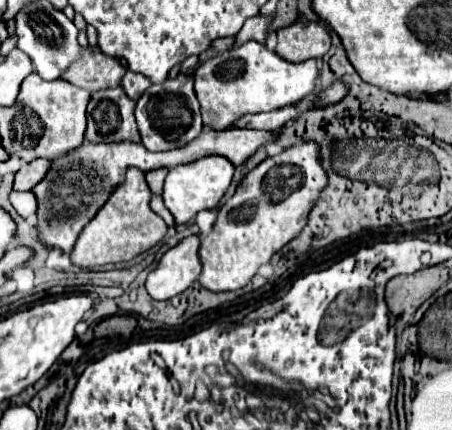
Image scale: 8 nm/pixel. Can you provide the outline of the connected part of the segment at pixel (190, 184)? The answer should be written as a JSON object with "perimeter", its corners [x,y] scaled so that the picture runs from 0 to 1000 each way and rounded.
{"perimeter":[[[485,360],[449,365],[440,374],[383,388],[365,412],[361,467],[365,467],[365,481],[378,491],[378,500],[387,505],[387,523],[414,519],[418,509],[427,509],[449,486],[480,481],[485,463],[498,453],[498,444],[511,426],[515,398],[520,393],[515,393],[511,374],[502,374],[498,365],[485,365]]]}

